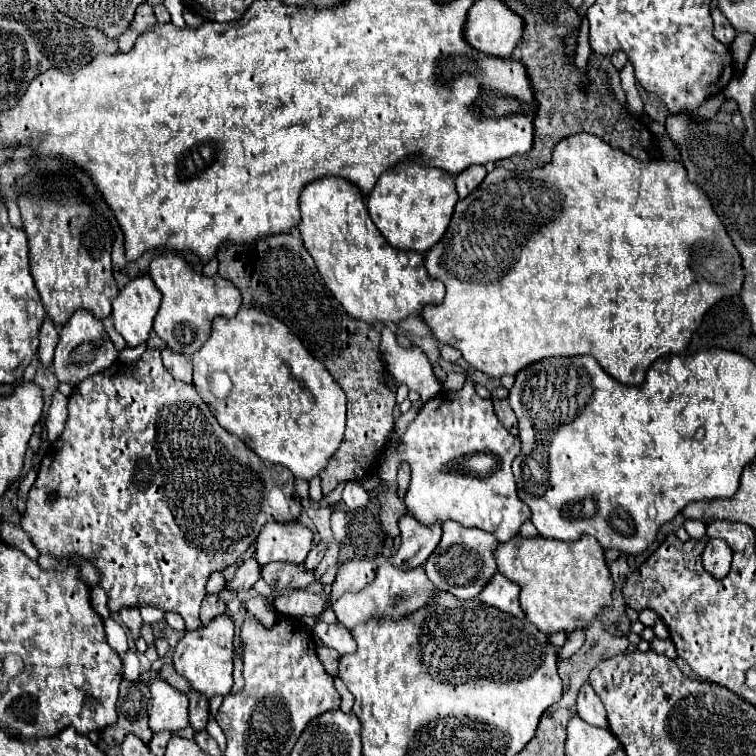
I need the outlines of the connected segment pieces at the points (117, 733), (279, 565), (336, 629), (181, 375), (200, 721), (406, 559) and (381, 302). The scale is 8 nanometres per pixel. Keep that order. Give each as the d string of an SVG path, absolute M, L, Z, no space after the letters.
M122 680L118 698L118 722L116 726L102 730L102 740L108 746L118 746L126 734L134 734L144 744L148 744L152 740L152 730L148 726L148 702L150 688L146 684L140 680Z
M272 562L262 566L260 576L266 580L266 584L278 592L282 590L296 590L296 588L306 588L308 584L314 582L314 572L306 572L304 564L294 566L286 562Z
M320 622L320 624L316 624L314 634L316 634L326 646L338 650L338 654L342 654L342 656L356 652L356 642L354 642L350 630L348 630L346 626L342 626L342 624L334 626L334 624L324 624L324 622Z
M164 348L162 350L162 360L164 360L164 366L168 368L168 372L176 380L182 380L186 384L192 384L192 362L190 362L190 358Z
M194 690L188 696L190 696L190 726L194 732L202 732L208 722L208 702L206 698L202 698L202 694L194 694Z
M408 514L400 518L398 526L402 542L394 556L390 558L390 562L402 570L424 566L440 542L440 526L422 526L420 522L414 522L414 518L410 518Z
M320 178L318 182L310 182L300 198L300 234L308 254L314 258L320 276L324 278L330 292L344 306L350 318L364 320L368 324L400 324L404 318L412 314L420 314L422 306L440 304L444 298L444 284L432 278L424 266L424 256L414 250L396 250L392 248L374 222L368 216L364 198L358 198L358 192L350 186L350 182L342 182L342 178Z

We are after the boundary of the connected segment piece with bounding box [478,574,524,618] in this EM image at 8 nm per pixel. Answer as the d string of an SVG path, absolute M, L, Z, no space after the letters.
M494 574L494 578L490 580L490 586L486 586L486 590L482 590L482 594L478 596L484 604L494 606L514 618L524 618L524 610L520 608L520 586L514 584L512 580L508 580L502 574Z

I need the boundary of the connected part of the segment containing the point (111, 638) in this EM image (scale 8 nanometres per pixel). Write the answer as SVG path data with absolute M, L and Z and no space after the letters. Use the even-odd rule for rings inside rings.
M106 618L104 620L104 630L106 630L106 638L108 638L108 644L120 654L124 656L128 652L128 640L126 640L126 630L114 622L112 618Z

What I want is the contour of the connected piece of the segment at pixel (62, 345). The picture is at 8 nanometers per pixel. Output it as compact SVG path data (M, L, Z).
M82 310L76 312L60 332L60 342L56 346L56 356L54 356L54 374L60 384L66 382L70 386L78 386L78 382L82 382L84 378L110 368L110 364L116 358L118 358L118 350L106 336L102 322L90 316L86 310Z

